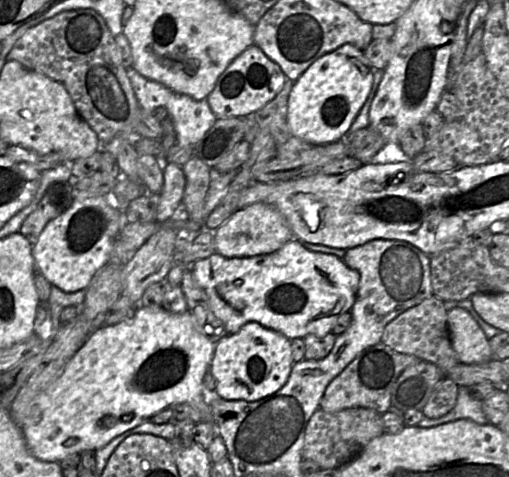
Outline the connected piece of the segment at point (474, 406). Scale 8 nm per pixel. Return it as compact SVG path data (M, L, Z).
M460 386L456 405L449 413L435 419L424 417L417 426L431 428L461 419L487 425L489 421L483 412L482 404L483 401L476 400L470 395L468 387Z

